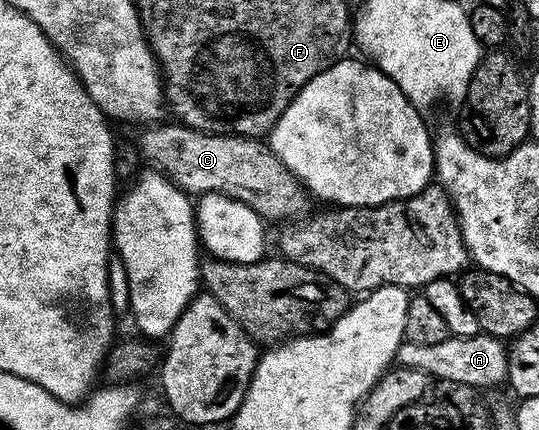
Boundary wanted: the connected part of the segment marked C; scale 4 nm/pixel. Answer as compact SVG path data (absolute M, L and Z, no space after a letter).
M172 123L166 124L165 127L145 126L140 139L138 138L138 150L153 168L164 172L174 185L187 192L189 196L199 197L217 191L220 195L228 195L231 199L242 201L250 209L254 209L254 213L264 221L295 221L309 214L309 192L304 184L290 173L290 169L282 165L282 161L272 152L267 142L247 135L206 135L203 131L195 131L193 127Z

